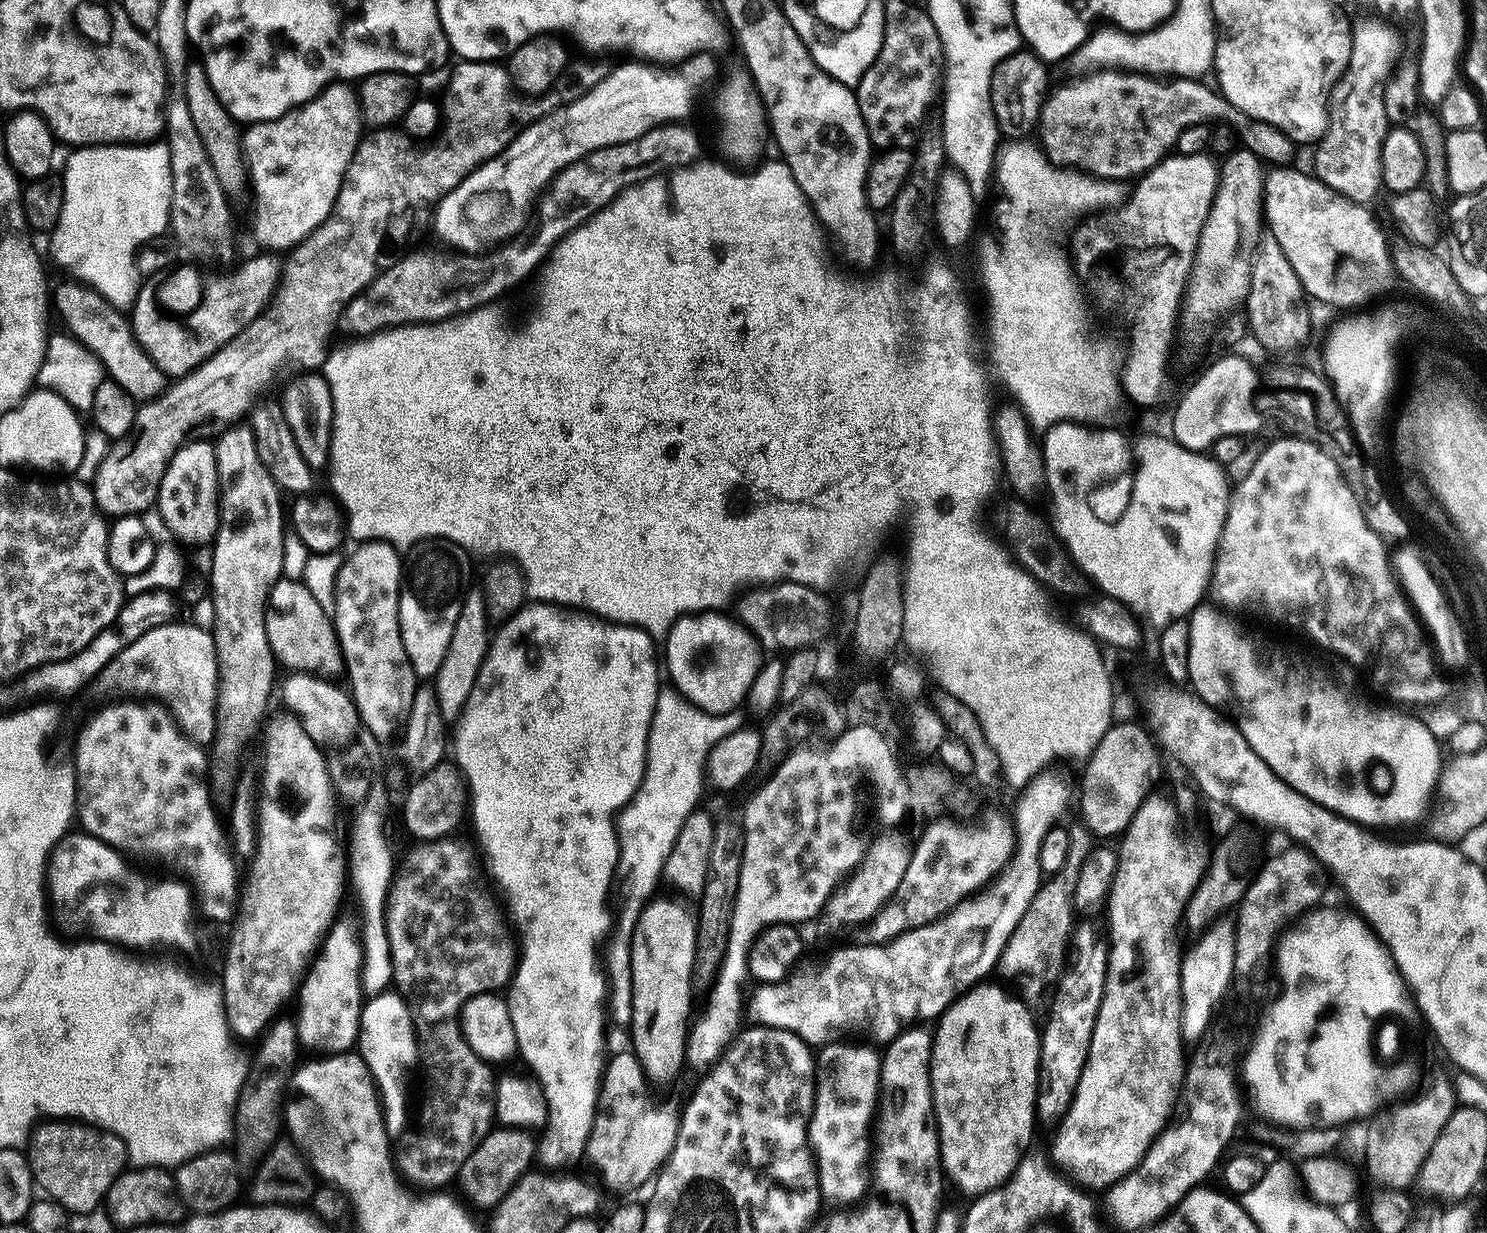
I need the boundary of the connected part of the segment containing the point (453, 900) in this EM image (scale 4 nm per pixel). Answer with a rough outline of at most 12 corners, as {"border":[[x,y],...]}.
{"border":[[455,839],[386,896],[395,989],[446,1022],[514,952]]}

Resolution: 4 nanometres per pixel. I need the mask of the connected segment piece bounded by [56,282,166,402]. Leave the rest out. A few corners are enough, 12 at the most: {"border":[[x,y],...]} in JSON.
{"border":[[56,288],[67,335],[137,402],[156,399],[164,371],[129,317],[95,288]]}

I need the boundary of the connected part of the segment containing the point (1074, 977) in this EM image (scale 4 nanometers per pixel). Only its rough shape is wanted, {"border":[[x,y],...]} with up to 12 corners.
{"border":[[1081,923],[1040,1034],[1036,1114],[1076,1097],[1106,986],[1108,945]]}

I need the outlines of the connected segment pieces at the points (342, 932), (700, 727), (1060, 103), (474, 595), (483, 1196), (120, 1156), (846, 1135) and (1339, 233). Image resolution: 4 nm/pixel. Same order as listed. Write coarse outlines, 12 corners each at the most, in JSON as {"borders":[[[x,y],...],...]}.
{"borders":[[[333,919],[298,988],[301,1045],[357,1043],[361,929]],[[661,687],[644,780],[620,810],[606,976],[632,1002],[632,931],[697,811],[708,756],[745,727]],[[1108,66],[1049,91],[1039,147],[1056,166],[1112,180],[1084,104],[1136,104],[1143,177],[1195,124],[1241,112],[1200,78]],[[469,591],[434,677],[438,710],[459,720],[488,653],[490,613]],[[525,1127],[491,1129],[463,1163],[463,1192],[493,1209],[538,1154]],[[53,1120],[26,1148],[35,1187],[70,1214],[105,1203],[128,1151]],[[879,1051],[814,1056],[808,1146],[820,1195],[863,1201],[882,1100]],[[1269,171],[1262,210],[1313,301],[1398,282],[1372,210],[1315,175]]]}

